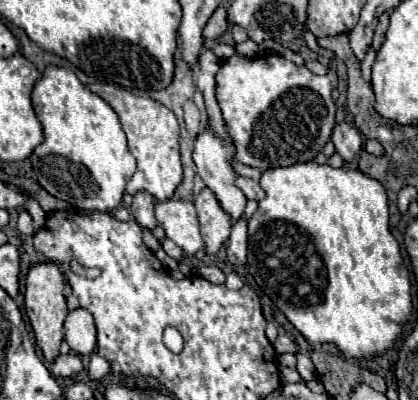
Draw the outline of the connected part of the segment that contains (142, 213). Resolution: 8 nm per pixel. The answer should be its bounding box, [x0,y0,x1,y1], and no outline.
[130,191,158,229]

